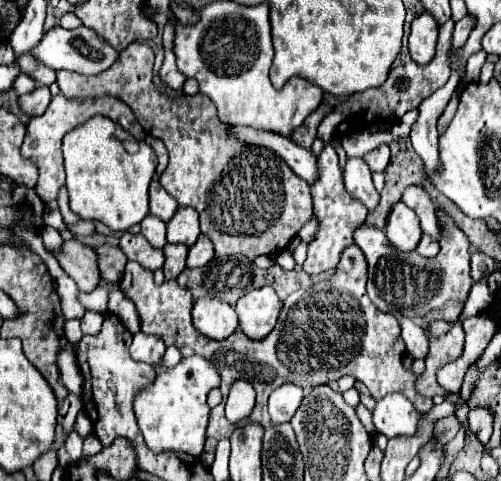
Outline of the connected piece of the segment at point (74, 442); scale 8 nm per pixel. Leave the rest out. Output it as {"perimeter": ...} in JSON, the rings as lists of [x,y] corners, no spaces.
{"perimeter":[[[72,430],[70,438],[66,440],[66,448],[68,448],[68,454],[72,456],[72,460],[78,464],[80,460],[84,460],[84,454],[82,454],[82,440],[80,436],[76,434],[76,430]]]}

